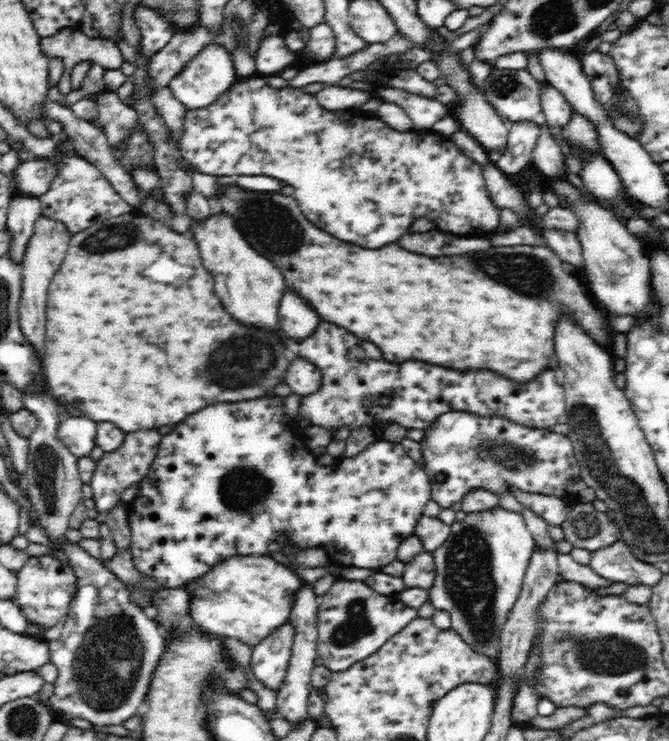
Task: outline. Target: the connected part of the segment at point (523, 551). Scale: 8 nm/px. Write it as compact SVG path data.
M500 505L482 512L467 513L464 520L454 522L450 528L449 537L431 552L435 562L435 578L430 586L429 600L436 610L450 613L451 628L460 634L466 643L496 660L504 623L518 600L530 557L537 548L534 537L520 513L511 512Z

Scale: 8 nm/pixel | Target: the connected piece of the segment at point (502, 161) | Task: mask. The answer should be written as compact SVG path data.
M529 120L509 125L506 150L495 165L510 177L518 174L526 164L531 164L533 150L540 136L540 127Z

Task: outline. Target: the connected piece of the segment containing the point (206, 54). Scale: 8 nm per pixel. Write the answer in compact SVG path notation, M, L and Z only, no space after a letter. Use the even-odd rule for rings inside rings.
M220 44L206 46L169 82L172 94L187 108L197 109L212 104L223 92L240 80L232 55Z

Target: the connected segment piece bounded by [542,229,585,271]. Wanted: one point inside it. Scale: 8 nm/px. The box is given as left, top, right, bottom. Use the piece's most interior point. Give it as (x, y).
(565, 245)

